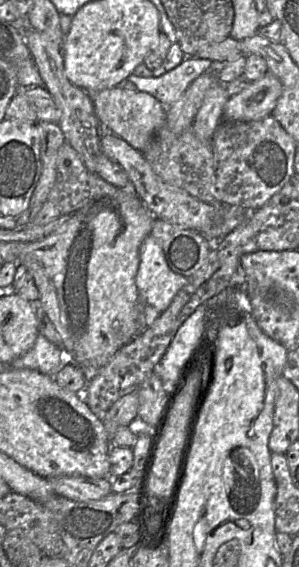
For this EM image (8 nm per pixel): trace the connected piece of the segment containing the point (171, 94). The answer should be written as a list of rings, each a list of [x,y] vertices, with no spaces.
[[[186,56],[177,67],[160,77],[131,74],[127,80],[135,85],[136,90],[150,94],[167,108],[183,95],[196,78],[214,68],[214,65],[209,59]]]

